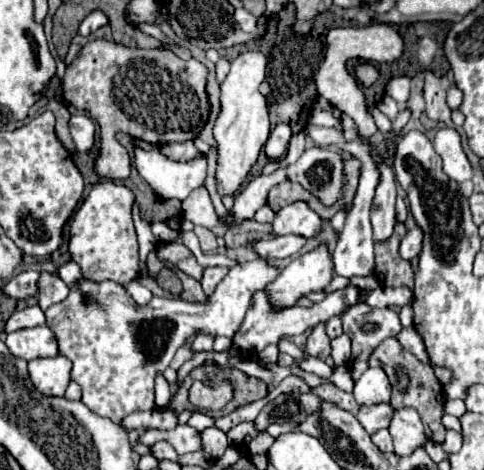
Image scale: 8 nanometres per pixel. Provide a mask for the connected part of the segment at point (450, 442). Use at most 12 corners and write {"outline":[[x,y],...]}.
{"outline":[[447,431],[443,445],[445,453],[461,449],[461,435]]}

